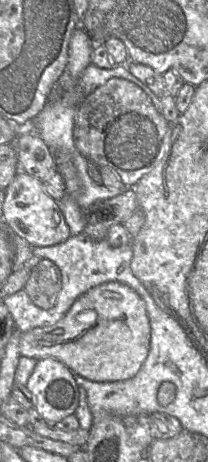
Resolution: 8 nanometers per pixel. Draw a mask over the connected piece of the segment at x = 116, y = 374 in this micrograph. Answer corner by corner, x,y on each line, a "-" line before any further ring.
110,281
80,295
55,324
20,332
22,356
55,358
73,374
96,382
123,381
134,377
150,349
150,324
144,300
126,284

